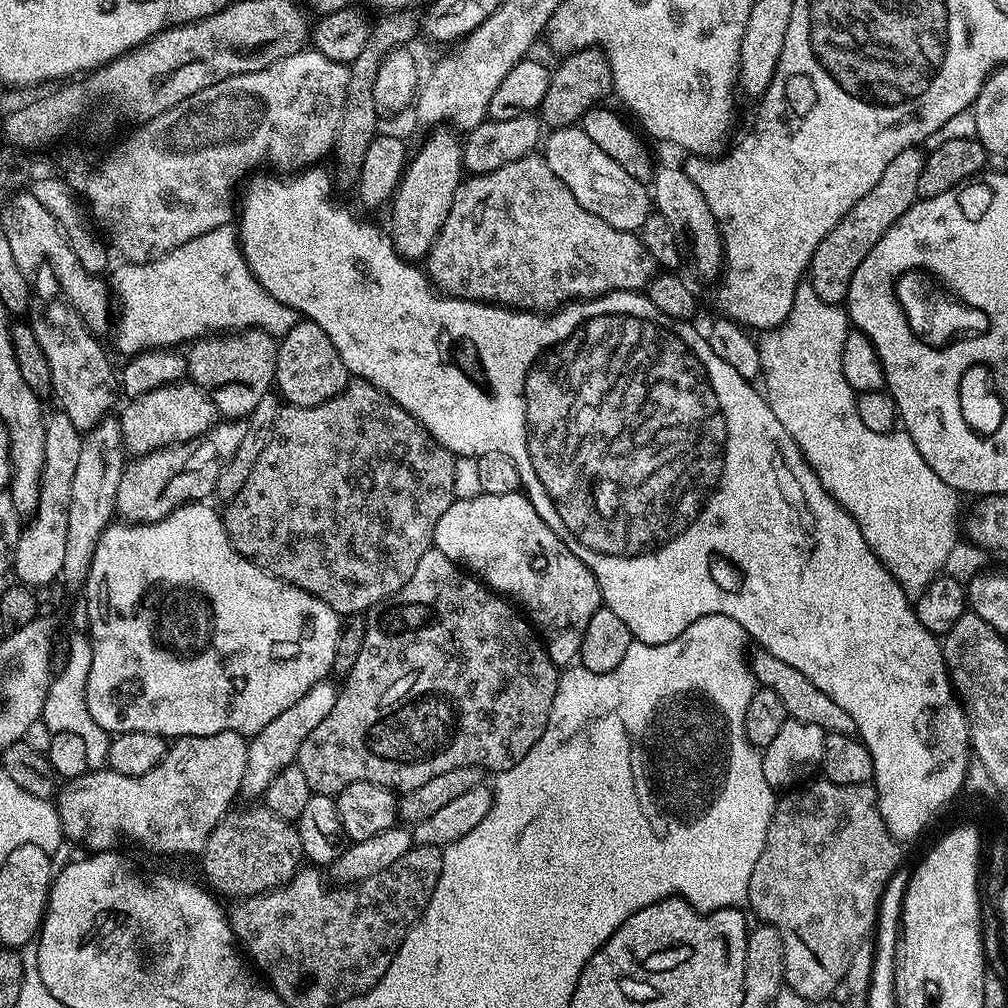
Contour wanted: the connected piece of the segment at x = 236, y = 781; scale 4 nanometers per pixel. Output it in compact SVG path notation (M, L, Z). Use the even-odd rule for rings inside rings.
M219 732L218 734L210 734L209 736L181 736L169 747L167 754L162 758L162 762L158 766L154 766L154 770L150 770L141 776L127 776L126 774L118 774L111 770L103 770L104 772L95 772L89 770L76 780L67 781L59 789L58 795L54 800L54 810L60 815L60 831L65 837L68 836L76 844L88 848L89 853L95 854L113 847L115 840L119 836L125 836L128 840L133 840L136 844L141 844L144 848L149 848L152 852L161 852L164 856L192 856L203 853L206 846L206 838L210 838L210 834L214 830L214 826L226 815L233 807L235 796L241 795L240 786L242 784L242 774L246 774L246 758L248 757L248 740L243 736L239 736L237 732Z

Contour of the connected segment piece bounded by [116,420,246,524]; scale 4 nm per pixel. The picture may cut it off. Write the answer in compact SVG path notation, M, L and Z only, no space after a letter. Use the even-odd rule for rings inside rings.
M244 420L218 422L196 440L155 448L125 463L122 482L118 482L116 516L129 524L153 524L169 516L181 504L207 501L216 491L222 466L234 458L245 434Z

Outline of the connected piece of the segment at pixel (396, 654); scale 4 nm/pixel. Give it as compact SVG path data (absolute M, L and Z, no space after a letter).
M434 546L428 548L426 554L422 554L414 574L410 574L410 582L406 582L402 590L398 590L393 596L387 596L367 613L366 638L362 638L362 651L358 653L354 666L339 685L334 710L330 710L326 719L319 726L314 726L310 734L306 734L306 742L302 742L298 750L294 763L302 770L302 774L306 774L306 782L310 782L313 793L332 796L350 786L350 782L374 782L397 794L403 794L414 790L414 786L430 782L434 774L443 774L444 771L454 770L458 766L474 766L481 770L489 768L493 774L499 774L522 762L526 754L540 743L546 730L561 669L549 658L544 642L534 631L533 625L515 610L517 611L503 595L497 594L475 575L469 574L450 558L446 558L446 554L442 554Z

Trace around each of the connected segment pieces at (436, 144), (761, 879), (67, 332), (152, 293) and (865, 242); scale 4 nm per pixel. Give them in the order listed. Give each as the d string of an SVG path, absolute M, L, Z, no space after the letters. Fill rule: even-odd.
M432 130L424 140L424 145L417 152L411 153L396 187L396 195L390 201L392 208L392 228L390 235L396 253L404 260L420 262L434 246L450 206L454 202L454 190L458 190L460 181L465 175L464 146L461 137L452 130Z
M816 778L777 799L770 822L766 825L764 849L754 862L754 874L750 874L747 907L752 908L753 914L757 916L755 918L757 921L772 924L778 930L778 934L782 938L782 954L784 955L784 983L792 991L802 994L802 998L827 1000L835 993L832 991L836 987L839 989L843 985L846 970L850 970L850 958L854 958L854 950L858 950L858 946L865 943L873 931L879 910L880 896L887 883L890 882L891 876L902 864L900 848L901 845L892 837L882 818L880 807L876 801L876 790L871 783L842 786L823 778Z
M41 265L34 274L33 295L29 303L28 323L50 365L53 397L79 432L88 431L107 417L118 388L115 369L99 340L81 320L81 316L60 296L60 287L52 269Z
M223 224L214 230L206 230L206 234L198 234L196 240L190 242L182 242L182 246L178 246L174 250L170 250L165 256L159 256L156 260L151 260L145 264L133 264L131 262L121 263L121 268L116 272L116 288L114 284L114 292L120 295L120 312L124 315L124 320L115 321L114 332L116 328L116 348L120 352L124 352L125 357L135 356L138 352L146 352L149 350L164 350L169 346L180 346L183 340L187 342L195 341L197 338L203 337L205 334L220 334L225 330L243 330L246 328L261 328L263 332L269 332L277 338L285 336L292 329L294 321L298 314L290 306L286 306L282 302L275 300L268 291L257 281L253 280L252 272L248 269L248 263L244 257L244 252L240 248L240 238L237 229L232 224Z
M919 147L907 148L886 166L886 174L878 178L878 183L874 185L874 190L870 194L863 196L852 207L849 212L826 234L822 242L818 242L818 250L814 250L812 255L812 265L809 266L807 275L814 294L822 298L824 304L843 305L848 299L850 290L850 278L854 278L854 270L862 266L862 258L878 246L878 238L910 210L910 206L915 204L918 199L918 178L922 175L925 153ZM812 276L812 277L811 277Z

